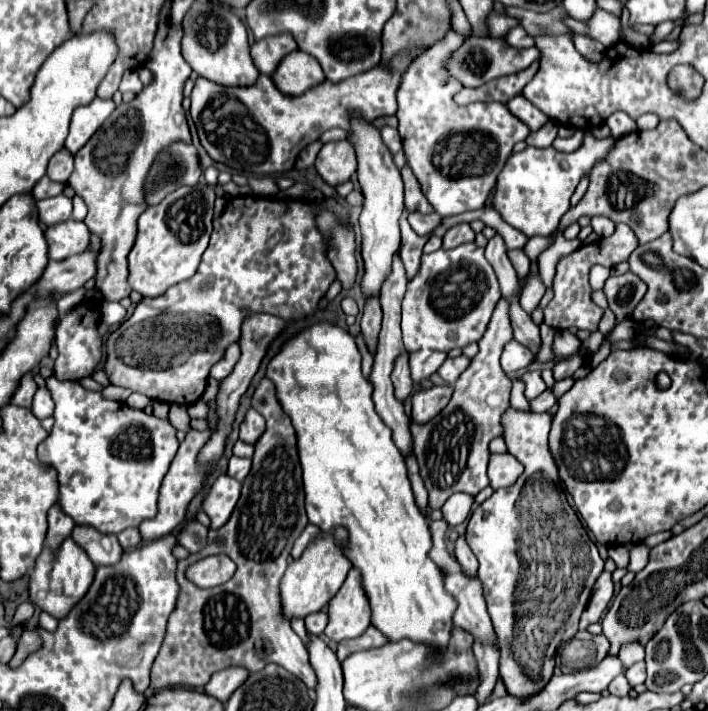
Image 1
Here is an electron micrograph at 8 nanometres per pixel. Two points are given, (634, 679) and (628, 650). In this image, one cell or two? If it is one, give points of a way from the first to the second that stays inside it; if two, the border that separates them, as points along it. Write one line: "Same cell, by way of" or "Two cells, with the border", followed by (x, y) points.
Two cells, with the border (625, 669), (631, 667), (631, 665), (634, 665), (635, 663), (638, 663), (639, 661), (644, 660)

